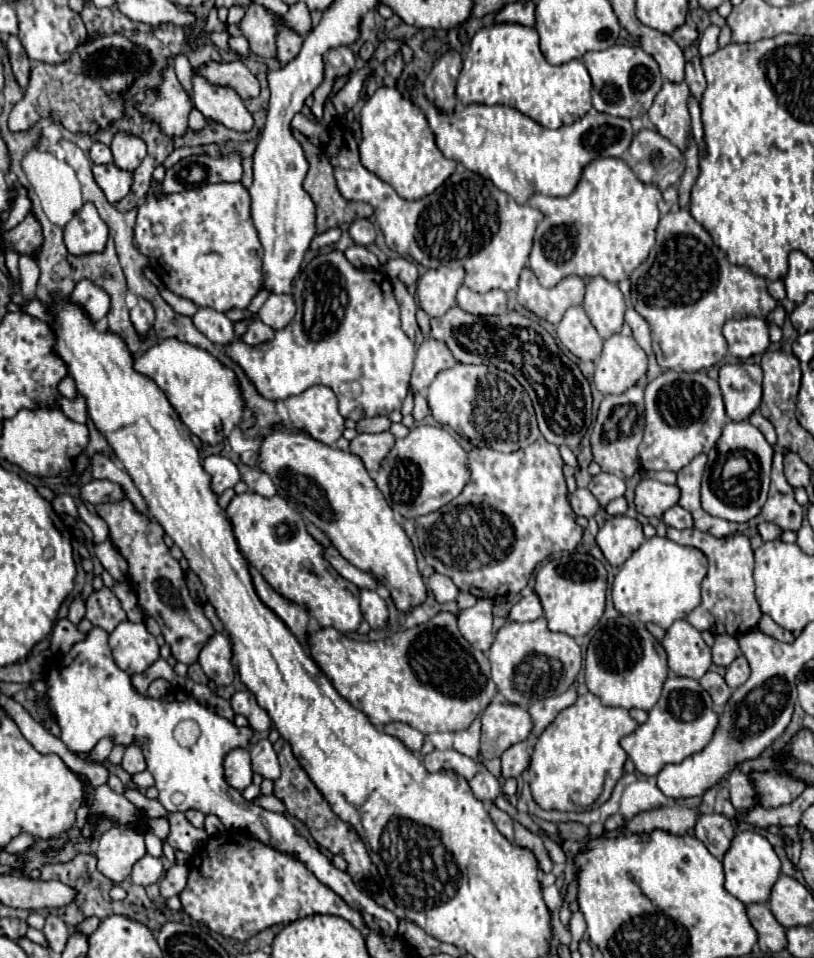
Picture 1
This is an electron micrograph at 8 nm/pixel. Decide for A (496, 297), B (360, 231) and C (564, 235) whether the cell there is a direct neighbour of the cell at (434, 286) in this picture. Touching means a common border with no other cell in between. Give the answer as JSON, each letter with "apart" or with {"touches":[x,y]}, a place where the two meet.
{"A":{"touches":[456,293]},"B":"apart","C":"apart"}

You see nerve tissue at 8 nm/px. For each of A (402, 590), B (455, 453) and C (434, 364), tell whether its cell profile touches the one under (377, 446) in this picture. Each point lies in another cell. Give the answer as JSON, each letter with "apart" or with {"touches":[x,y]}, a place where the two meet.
{"A":{"touches":[362,462]},"B":{"touches":[384,457]},"C":"apart"}

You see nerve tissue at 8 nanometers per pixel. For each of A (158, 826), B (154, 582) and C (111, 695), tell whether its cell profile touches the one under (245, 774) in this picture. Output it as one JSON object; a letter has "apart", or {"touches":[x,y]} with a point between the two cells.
{"A":"apart","B":"apart","C":{"touches":[223,760]}}

